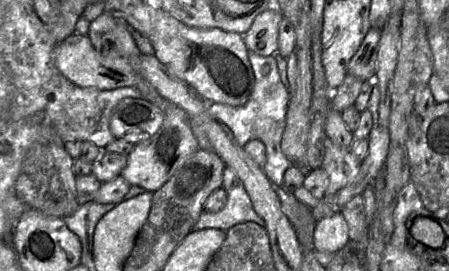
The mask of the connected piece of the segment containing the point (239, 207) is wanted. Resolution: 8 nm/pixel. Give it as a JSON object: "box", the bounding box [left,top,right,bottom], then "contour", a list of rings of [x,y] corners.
{"box":[193,181,265,231],"contour":[[[240,181],[226,192],[228,200],[224,208],[216,213],[203,210],[193,228],[194,231],[203,229],[228,231],[243,222],[255,222],[265,227],[264,219],[255,211],[250,196]]]}

